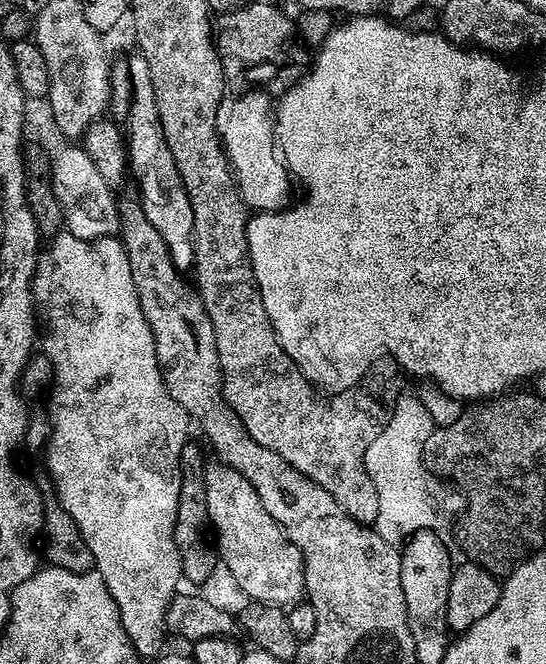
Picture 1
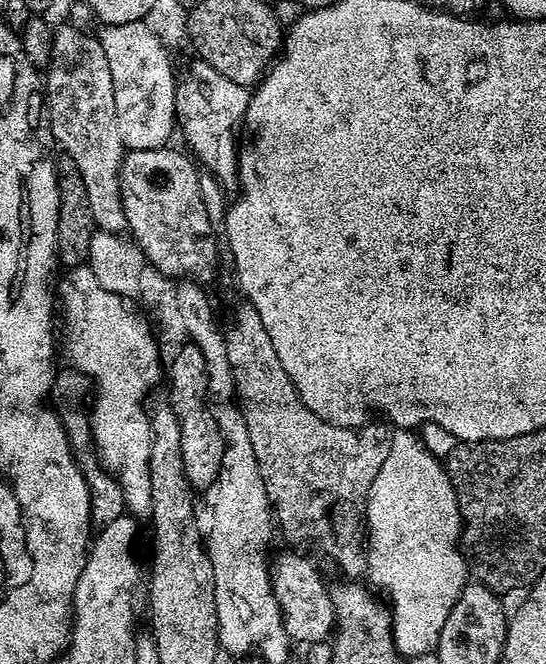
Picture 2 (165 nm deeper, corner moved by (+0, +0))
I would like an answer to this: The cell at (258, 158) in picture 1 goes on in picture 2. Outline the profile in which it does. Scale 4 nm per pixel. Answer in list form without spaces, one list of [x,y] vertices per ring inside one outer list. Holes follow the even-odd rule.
[[[201,60],[195,63],[176,86],[178,128],[179,131],[184,131],[195,159],[215,176],[225,193],[232,194],[238,188],[238,148],[232,145],[232,131],[239,120],[241,123],[245,119],[250,92],[245,85],[230,82],[230,78],[219,74],[208,63]]]

